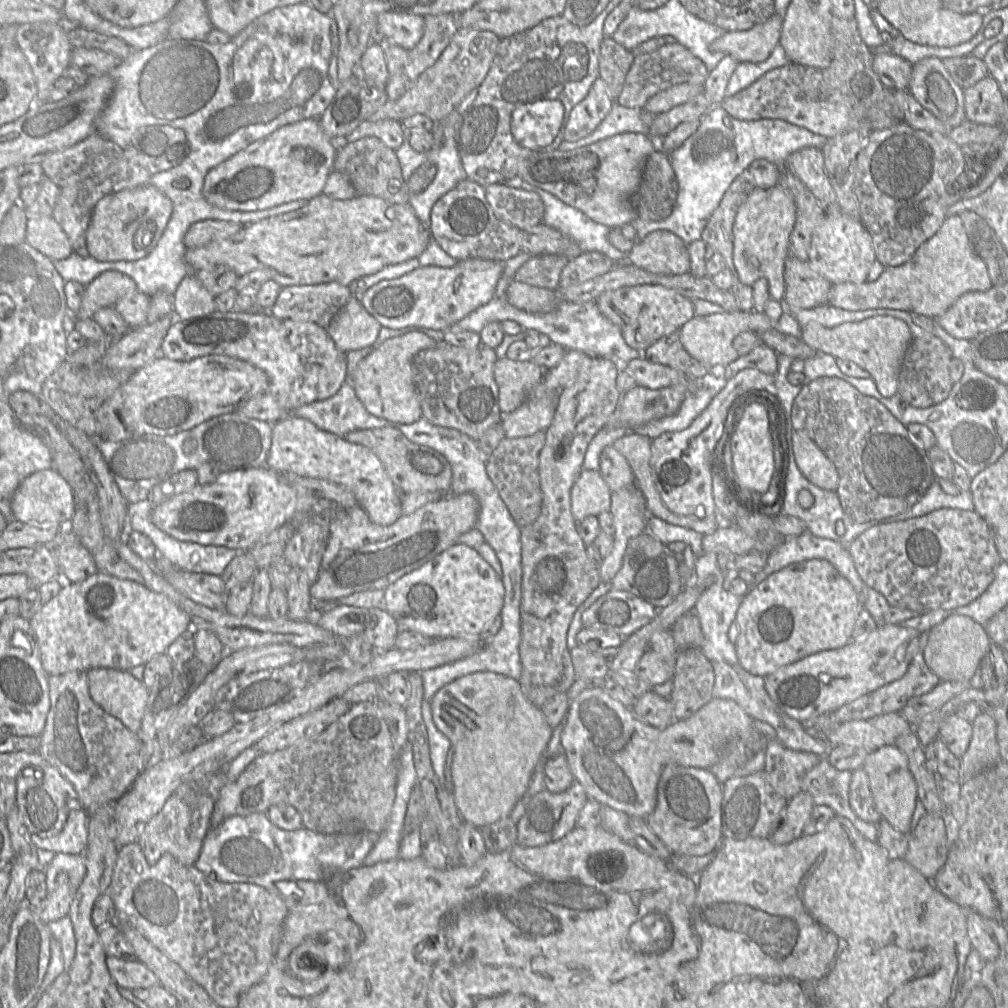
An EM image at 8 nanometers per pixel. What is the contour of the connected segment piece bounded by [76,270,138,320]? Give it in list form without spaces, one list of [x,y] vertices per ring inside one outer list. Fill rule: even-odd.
[[[116,270],[104,271],[85,287],[77,320],[91,318],[100,308],[114,306],[137,292],[134,280]]]

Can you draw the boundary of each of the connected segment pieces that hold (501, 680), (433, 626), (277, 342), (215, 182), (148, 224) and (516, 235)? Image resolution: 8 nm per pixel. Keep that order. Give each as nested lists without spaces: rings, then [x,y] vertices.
[[[477,672],[460,677],[441,688],[430,703],[434,723],[437,728],[450,740],[451,745],[454,747],[452,765],[452,795],[463,821],[480,829],[510,816],[510,813],[516,803],[528,790],[535,766],[547,749],[549,741],[552,737],[553,729],[548,724],[544,714],[541,712],[541,709],[532,704],[526,698],[518,680],[493,672]]]
[[[456,543],[441,554],[422,565],[420,568],[402,576],[385,589],[385,609],[396,620],[401,630],[421,633],[429,638],[480,638],[484,628],[496,617],[501,615],[505,603],[505,587],[502,578],[498,576],[493,567],[479,554],[477,549],[465,544]]]
[[[215,311],[200,318],[176,320],[163,340],[160,355],[174,361],[190,361],[208,355],[225,355],[246,361],[267,374],[269,394],[286,411],[328,399],[347,381],[346,353],[337,348],[327,329],[310,322],[280,320],[272,317],[269,311]]]
[[[318,118],[283,125],[210,169],[202,195],[220,209],[252,212],[323,193],[337,155],[336,142],[321,128]]]
[[[146,183],[101,198],[92,210],[86,233],[88,253],[101,262],[135,261],[147,256],[159,241],[172,213],[171,200]]]
[[[468,178],[439,198],[432,207],[430,235],[454,259],[505,262],[522,251],[522,231],[499,220],[486,199],[483,186]]]

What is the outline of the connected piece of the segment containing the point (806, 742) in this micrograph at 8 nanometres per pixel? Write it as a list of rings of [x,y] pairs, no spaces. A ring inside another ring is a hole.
[[[653,515],[647,521],[647,532],[665,545],[676,541],[684,542],[691,547],[697,557],[695,571],[698,577],[697,587],[700,589],[701,594],[694,606],[694,611],[700,620],[704,636],[704,641],[699,649],[710,661],[714,670],[712,698],[733,700],[753,720],[760,720],[771,725],[776,731],[776,739],[785,747],[796,751],[811,752],[819,757],[824,757],[831,746],[814,738],[801,722],[789,717],[772,701],[766,692],[764,677],[748,673],[739,664],[735,645],[728,637],[728,630],[735,620],[743,597],[733,595],[724,589],[723,573],[719,569],[717,554],[704,553],[702,548],[703,535],[694,530],[670,524]]]

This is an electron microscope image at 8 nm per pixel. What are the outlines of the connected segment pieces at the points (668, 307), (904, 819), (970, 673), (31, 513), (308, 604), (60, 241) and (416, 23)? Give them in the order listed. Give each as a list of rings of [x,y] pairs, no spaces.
[[[642,284],[606,291],[595,301],[603,316],[620,327],[631,348],[644,352],[661,337],[679,330],[694,314],[691,299],[659,284]]]
[[[894,745],[883,746],[868,753],[862,768],[867,774],[872,798],[881,817],[897,831],[909,834],[918,796],[906,756]]]
[[[951,615],[929,631],[924,660],[941,681],[970,683],[992,644],[982,625],[968,616]]]
[[[54,469],[35,472],[26,477],[11,500],[13,520],[26,524],[67,525],[75,513],[75,500],[71,487]]]
[[[291,568],[286,583],[286,595],[288,600],[287,617],[297,621],[314,621],[322,614],[321,608],[314,605],[310,595],[310,583],[305,572],[297,568]]]
[[[29,214],[25,242],[51,260],[66,259],[73,252],[68,236],[53,216]]]
[[[383,12],[377,18],[385,37],[400,47],[413,49],[424,33],[424,16],[397,12]]]

